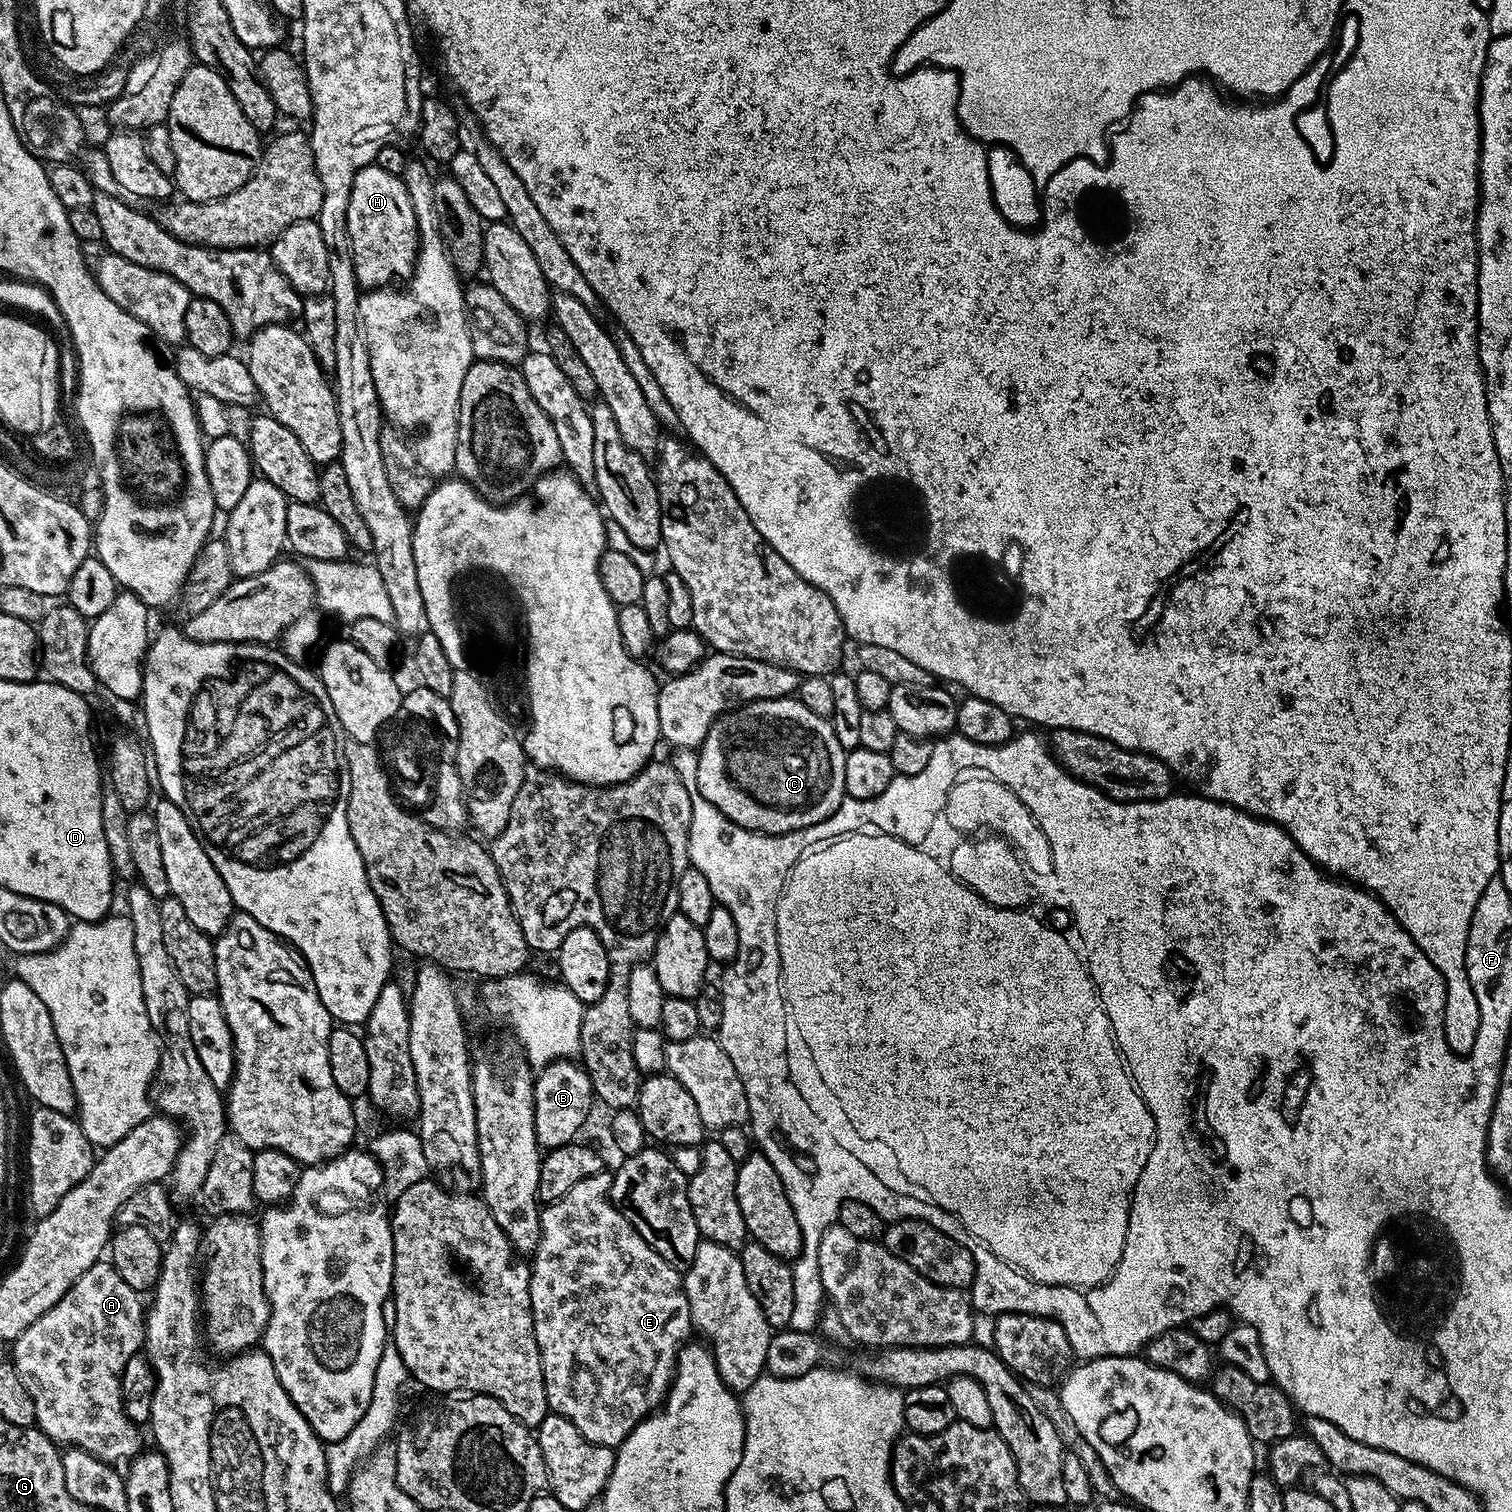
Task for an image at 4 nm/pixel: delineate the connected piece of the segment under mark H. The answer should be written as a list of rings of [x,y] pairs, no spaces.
[[[373,162],[368,167],[358,170],[354,186],[350,190],[350,206],[346,206],[346,230],[350,238],[350,250],[354,258],[354,274],[361,289],[375,290],[393,282],[407,281],[416,269],[416,256],[420,253],[420,227],[416,225],[414,206],[406,190],[403,179]]]

